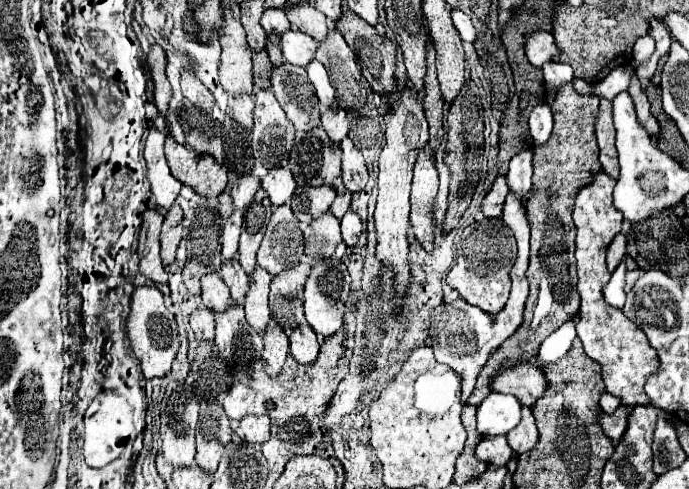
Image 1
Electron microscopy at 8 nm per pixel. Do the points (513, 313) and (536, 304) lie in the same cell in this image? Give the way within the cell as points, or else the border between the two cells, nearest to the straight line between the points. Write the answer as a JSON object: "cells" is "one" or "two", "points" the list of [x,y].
{"cells":"two","points":[[487,361],[517,331],[523,322],[525,305],[530,293],[530,285],[526,276],[530,263],[530,250]]}

